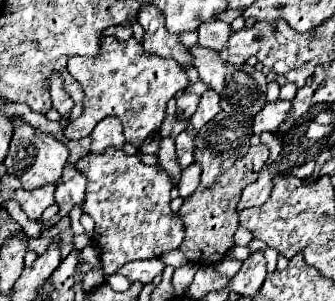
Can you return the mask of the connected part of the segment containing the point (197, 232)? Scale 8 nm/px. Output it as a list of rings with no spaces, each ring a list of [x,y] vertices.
[[[259,144],[249,148],[249,152],[237,160],[229,170],[225,170],[209,188],[197,188],[189,198],[183,200],[183,206],[179,208],[179,218],[185,226],[185,238],[179,250],[185,254],[187,260],[195,264],[215,264],[225,258],[225,254],[233,248],[233,234],[237,230],[237,204],[241,198],[241,192],[247,184],[251,184],[263,164],[267,162],[269,150],[267,146]]]

